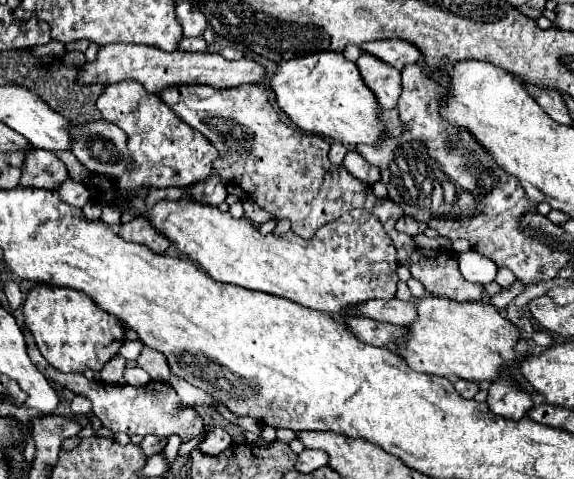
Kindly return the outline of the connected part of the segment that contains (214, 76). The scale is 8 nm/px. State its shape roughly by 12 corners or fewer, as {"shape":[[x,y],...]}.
{"shape":[[106,44],[80,84],[260,84],[266,68],[214,52]]}

